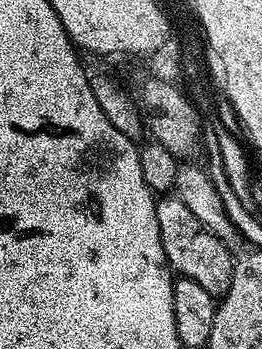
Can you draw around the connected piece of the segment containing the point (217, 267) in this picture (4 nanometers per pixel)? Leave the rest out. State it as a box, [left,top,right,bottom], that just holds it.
[157,197,234,297]

